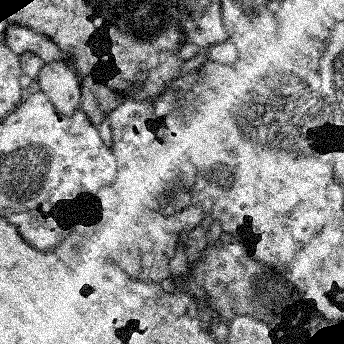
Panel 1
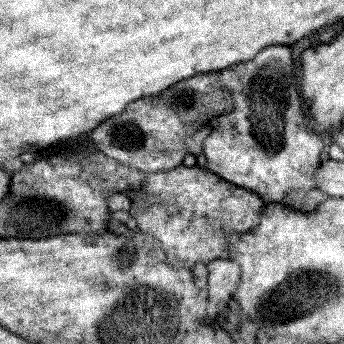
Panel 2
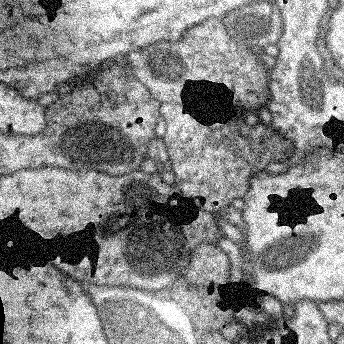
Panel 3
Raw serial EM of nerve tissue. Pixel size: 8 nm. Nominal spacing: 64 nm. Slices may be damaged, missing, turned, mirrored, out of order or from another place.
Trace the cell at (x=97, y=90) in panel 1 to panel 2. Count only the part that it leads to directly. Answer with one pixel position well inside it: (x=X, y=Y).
(x=307, y=203)

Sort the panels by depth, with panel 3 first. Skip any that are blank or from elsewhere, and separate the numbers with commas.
3, 2, 1

